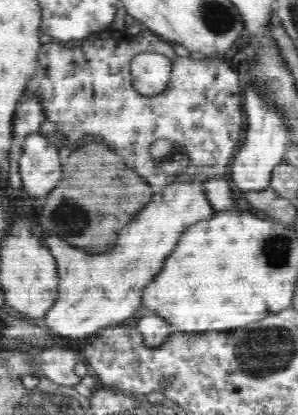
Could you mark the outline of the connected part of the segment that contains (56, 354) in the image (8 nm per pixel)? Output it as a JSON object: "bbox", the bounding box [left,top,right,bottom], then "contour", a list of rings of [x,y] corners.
{"bbox":[35,346,82,387],"contour":[[[59,346],[49,347],[35,355],[35,374],[45,376],[53,383],[63,386],[75,387],[81,379],[73,369],[75,364],[82,359],[81,353],[74,349],[59,348]]]}

